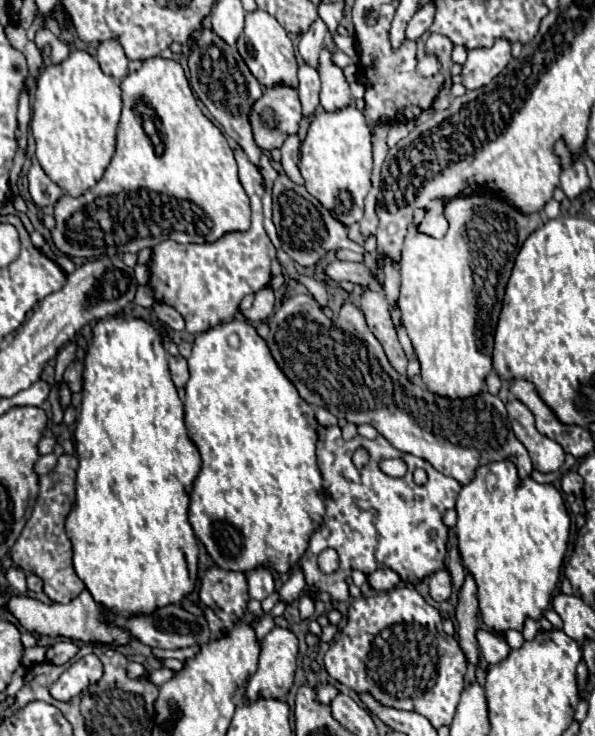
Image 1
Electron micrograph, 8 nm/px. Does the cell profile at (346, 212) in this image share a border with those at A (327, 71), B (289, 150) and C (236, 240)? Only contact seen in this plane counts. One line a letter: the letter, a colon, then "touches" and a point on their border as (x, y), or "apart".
A: touches (335, 110)
B: touches (298, 165)
C: apart

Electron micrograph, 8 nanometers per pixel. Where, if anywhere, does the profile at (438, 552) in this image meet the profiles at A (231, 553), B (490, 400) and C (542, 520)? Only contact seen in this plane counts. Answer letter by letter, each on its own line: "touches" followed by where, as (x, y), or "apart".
A: touches (324, 491)
B: touches (420, 458)
C: touches (457, 496)

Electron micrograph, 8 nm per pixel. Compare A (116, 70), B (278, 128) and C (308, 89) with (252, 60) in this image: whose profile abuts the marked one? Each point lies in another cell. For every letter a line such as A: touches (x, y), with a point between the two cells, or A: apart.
A: apart
B: touches (279, 83)
C: touches (297, 76)

